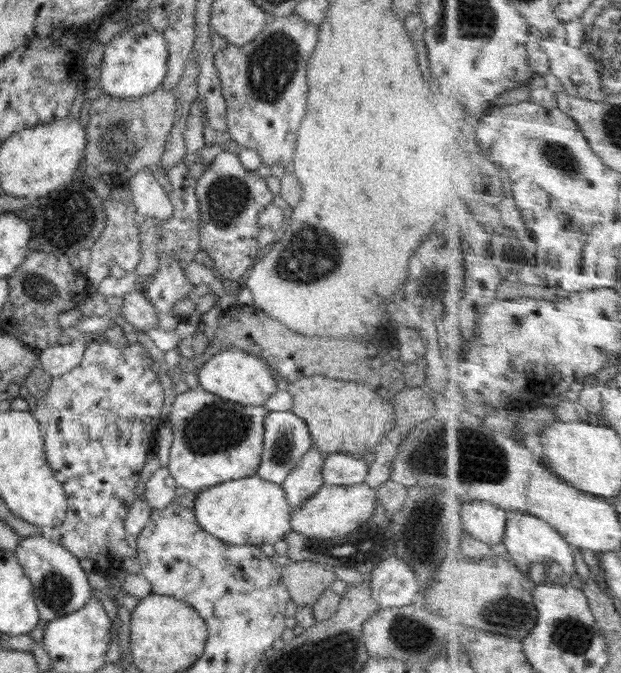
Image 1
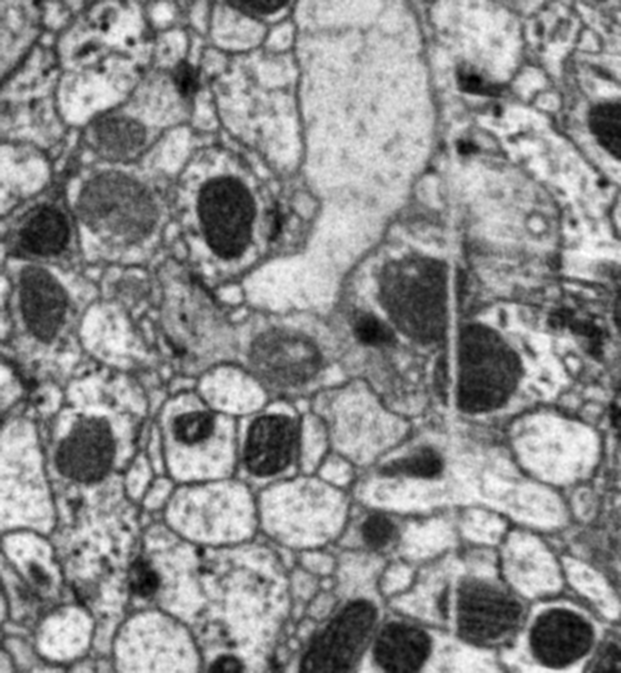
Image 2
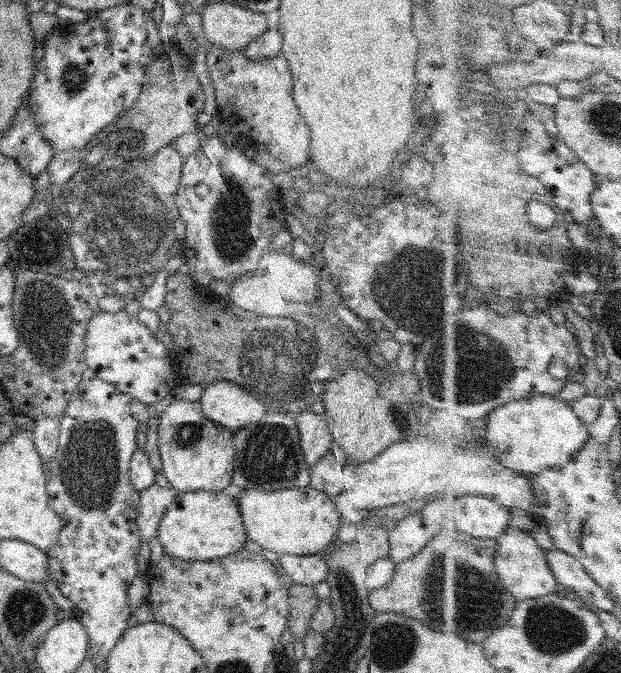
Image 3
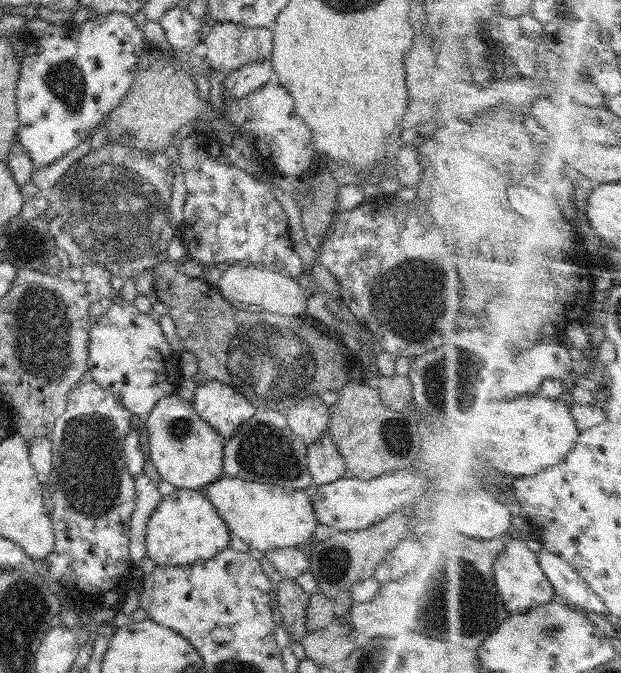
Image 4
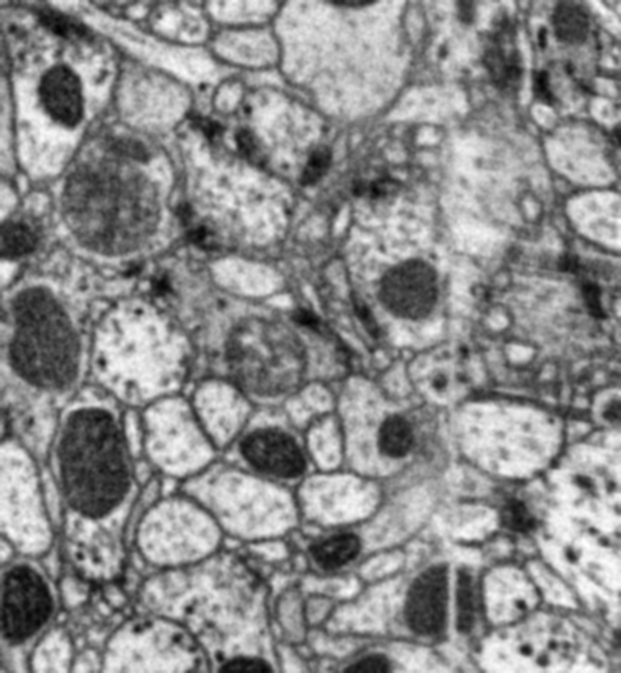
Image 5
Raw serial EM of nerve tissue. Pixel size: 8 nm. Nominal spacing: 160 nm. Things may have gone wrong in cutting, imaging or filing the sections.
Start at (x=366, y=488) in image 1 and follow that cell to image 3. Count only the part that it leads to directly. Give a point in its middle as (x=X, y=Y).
(x=294, y=521)

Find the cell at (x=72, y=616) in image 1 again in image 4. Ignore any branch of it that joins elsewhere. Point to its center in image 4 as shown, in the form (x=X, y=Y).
(x=57, y=650)

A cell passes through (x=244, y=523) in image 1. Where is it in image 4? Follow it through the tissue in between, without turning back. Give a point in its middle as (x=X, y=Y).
(x=185, y=528)

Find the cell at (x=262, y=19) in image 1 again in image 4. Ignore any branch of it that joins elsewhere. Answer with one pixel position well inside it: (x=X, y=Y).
(x=229, y=46)

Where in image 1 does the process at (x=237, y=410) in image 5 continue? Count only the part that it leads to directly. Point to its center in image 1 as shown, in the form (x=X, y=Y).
(x=236, y=376)

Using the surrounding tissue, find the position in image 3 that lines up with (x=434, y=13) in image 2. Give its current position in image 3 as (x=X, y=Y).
(x=431, y=4)

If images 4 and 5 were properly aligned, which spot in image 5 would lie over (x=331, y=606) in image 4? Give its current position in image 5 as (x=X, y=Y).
(x=333, y=601)

